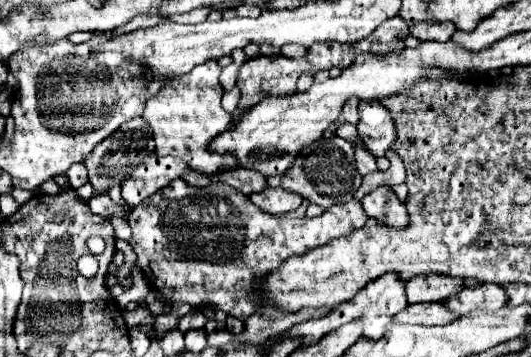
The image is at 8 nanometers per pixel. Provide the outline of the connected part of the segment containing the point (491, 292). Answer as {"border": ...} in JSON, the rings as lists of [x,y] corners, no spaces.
{"border":[[[478,285],[470,289],[462,289],[460,293],[448,297],[444,305],[448,311],[464,315],[474,309],[484,309],[484,311],[498,311],[500,307],[506,305],[506,293],[500,285]]]}

